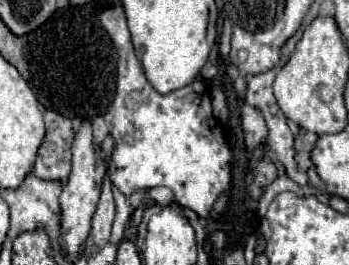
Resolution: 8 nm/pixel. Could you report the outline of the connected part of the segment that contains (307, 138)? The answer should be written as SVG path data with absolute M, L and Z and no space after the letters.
M300 128L300 134L296 136L296 144L294 144L296 164L298 164L298 166L306 166L306 170L312 166L312 162L310 162L310 152L312 152L312 146L314 146L316 140L318 140L318 136L316 136L314 132L308 132L308 130L302 130L302 128Z

